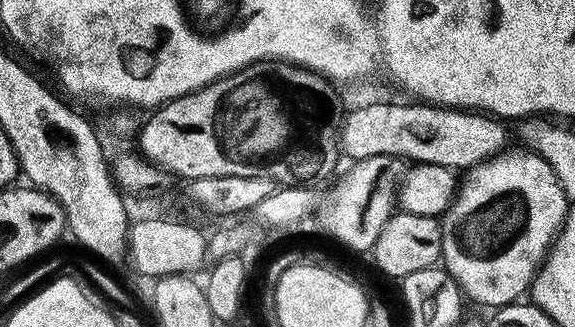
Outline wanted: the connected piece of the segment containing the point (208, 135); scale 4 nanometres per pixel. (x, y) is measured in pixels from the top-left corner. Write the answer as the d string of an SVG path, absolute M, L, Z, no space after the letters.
M214 82L190 94L179 98L173 98L171 102L165 102L157 107L154 114L146 123L141 123L137 131L137 149L143 158L156 164L167 175L179 174L185 180L195 178L215 178L216 176L230 176L230 168L224 162L224 158L218 152L218 146L214 142L214 120L212 110L216 102L220 102L224 92L224 86Z

